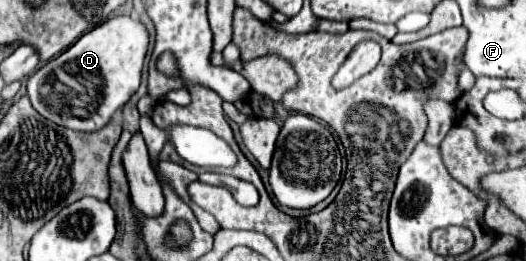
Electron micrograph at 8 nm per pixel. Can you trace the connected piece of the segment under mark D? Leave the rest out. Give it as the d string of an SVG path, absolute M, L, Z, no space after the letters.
M130 16L106 20L28 78L28 98L34 110L70 130L96 132L104 128L138 90L148 42L140 20Z

